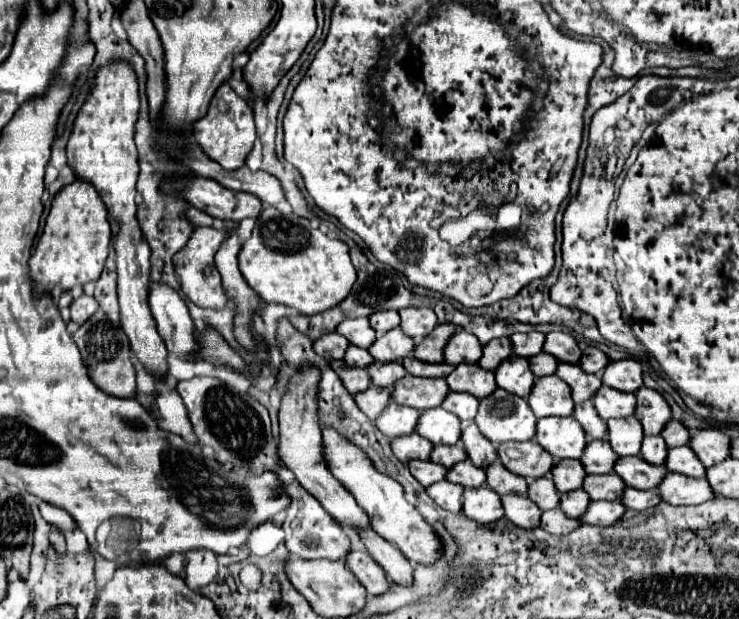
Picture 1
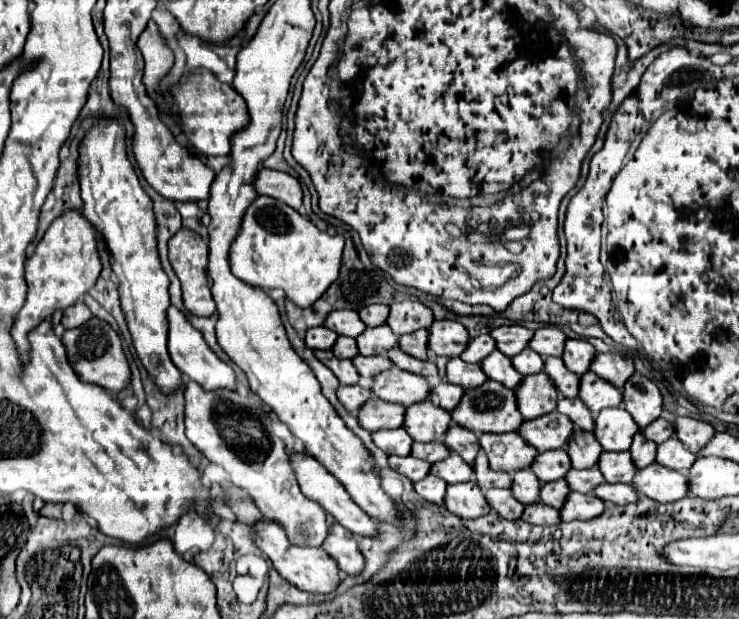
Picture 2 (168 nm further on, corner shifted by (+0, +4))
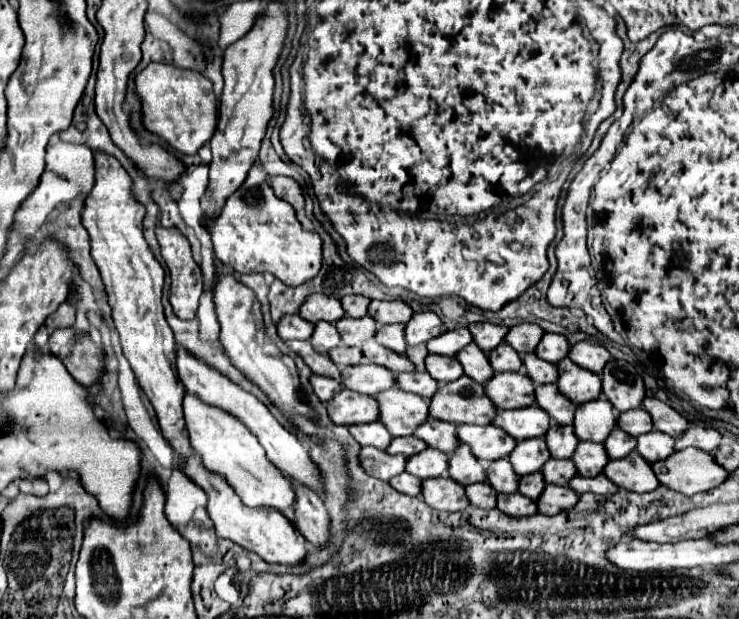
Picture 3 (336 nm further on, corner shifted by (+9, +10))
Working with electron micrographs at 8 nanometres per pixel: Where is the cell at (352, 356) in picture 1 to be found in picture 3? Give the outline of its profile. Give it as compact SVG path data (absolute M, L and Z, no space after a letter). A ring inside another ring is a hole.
M319 322L319 324L315 324L315 332L311 336L311 344L319 352L327 354L331 348L335 348L335 346L341 344L341 336L339 336L339 332L337 332L337 328L333 324Z

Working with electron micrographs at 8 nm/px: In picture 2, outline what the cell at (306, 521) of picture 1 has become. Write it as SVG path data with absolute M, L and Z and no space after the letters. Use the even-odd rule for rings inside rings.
M188 382L184 390L186 398L186 436L192 440L192 444L214 464L222 466L230 474L230 482L238 488L244 488L256 508L266 516L274 518L278 524L282 524L288 532L290 542L298 542L298 546L320 546L320 542L326 538L328 532L328 516L326 512L314 504L310 498L306 498L298 486L298 480L294 478L294 472L290 470L290 458L284 450L284 442L274 436L268 416L260 412L260 408L252 406L248 396L230 392L230 390L214 390L206 392L196 382Z

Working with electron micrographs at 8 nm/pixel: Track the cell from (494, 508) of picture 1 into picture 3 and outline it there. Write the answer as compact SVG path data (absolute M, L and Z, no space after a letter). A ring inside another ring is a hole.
M437 476L433 480L423 480L423 498L435 510L461 512L469 506L465 488L457 484L451 476Z

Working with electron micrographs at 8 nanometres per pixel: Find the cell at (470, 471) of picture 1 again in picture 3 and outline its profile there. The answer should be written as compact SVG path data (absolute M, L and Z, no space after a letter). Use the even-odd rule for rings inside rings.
M427 448L419 452L417 456L407 458L407 472L413 476L419 476L423 480L445 476L449 468L449 458L443 452L437 452L435 448Z

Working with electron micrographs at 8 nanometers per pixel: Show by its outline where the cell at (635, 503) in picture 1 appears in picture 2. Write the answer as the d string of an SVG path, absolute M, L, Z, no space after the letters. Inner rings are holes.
M602 484L602 486L596 486L592 494L602 502L610 502L610 504L636 502L636 494L630 484Z

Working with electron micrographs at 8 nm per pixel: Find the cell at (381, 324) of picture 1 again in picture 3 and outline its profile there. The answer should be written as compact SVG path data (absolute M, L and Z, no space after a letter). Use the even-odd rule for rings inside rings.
M345 296L341 298L341 304L343 304L343 310L347 312L347 316L351 318L361 318L361 316L367 316L369 312L369 298L365 296Z

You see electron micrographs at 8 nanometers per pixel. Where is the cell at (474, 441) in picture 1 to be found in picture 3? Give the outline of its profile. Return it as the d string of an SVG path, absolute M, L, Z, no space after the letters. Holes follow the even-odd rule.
M429 418L425 424L421 424L415 434L421 440L425 440L429 444L429 448L437 448L437 450L445 452L447 456L451 456L453 448L457 448L457 444L461 444L457 440L457 426L455 424L433 420L433 418Z

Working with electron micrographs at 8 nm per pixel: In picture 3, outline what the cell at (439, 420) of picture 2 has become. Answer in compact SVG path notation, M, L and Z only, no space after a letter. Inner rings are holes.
M389 388L375 396L381 408L381 422L391 436L411 436L419 424L429 418L429 404L417 394L409 394L401 388Z

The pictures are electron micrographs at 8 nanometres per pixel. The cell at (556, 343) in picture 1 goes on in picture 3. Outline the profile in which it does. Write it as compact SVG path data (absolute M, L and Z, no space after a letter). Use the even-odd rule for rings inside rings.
M523 322L523 324L517 324L509 330L509 334L505 336L505 342L511 344L521 356L525 356L529 352L535 352L543 334L545 334L545 330L541 326Z

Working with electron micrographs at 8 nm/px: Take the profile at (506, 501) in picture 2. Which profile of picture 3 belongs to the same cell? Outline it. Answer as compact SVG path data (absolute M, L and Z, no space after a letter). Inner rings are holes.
M487 482L467 486L467 496L471 504L479 508L497 508L497 492L493 492L493 488L489 488Z

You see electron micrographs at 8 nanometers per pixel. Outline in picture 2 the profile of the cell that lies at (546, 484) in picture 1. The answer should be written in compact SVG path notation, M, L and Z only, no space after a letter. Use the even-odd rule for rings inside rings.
M518 470L512 474L512 496L522 502L522 504L534 504L538 502L538 490L542 488L542 484L538 482L538 478L534 478L532 470Z

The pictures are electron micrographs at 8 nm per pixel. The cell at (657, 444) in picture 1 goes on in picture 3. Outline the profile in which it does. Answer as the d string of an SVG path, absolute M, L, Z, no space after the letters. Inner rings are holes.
M615 428L609 438L605 440L605 450L609 454L609 458L621 458L627 456L629 452L633 452L637 446L637 438L629 436L627 432L621 432L621 428Z

